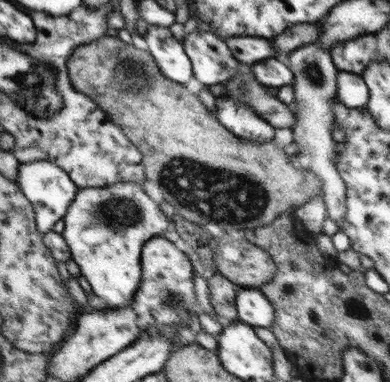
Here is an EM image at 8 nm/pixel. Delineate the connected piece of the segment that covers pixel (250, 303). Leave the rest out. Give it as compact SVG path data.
M255 287L236 288L238 321L270 328L276 318L275 308L268 298Z

